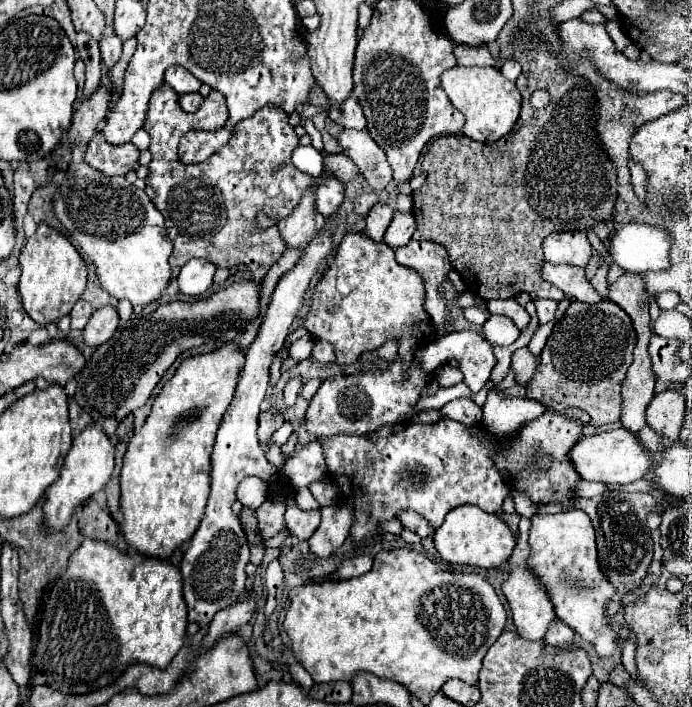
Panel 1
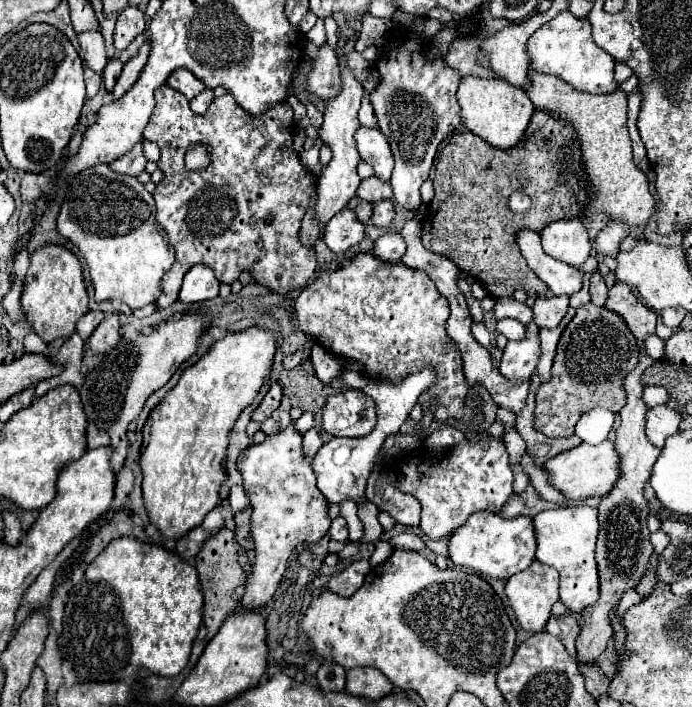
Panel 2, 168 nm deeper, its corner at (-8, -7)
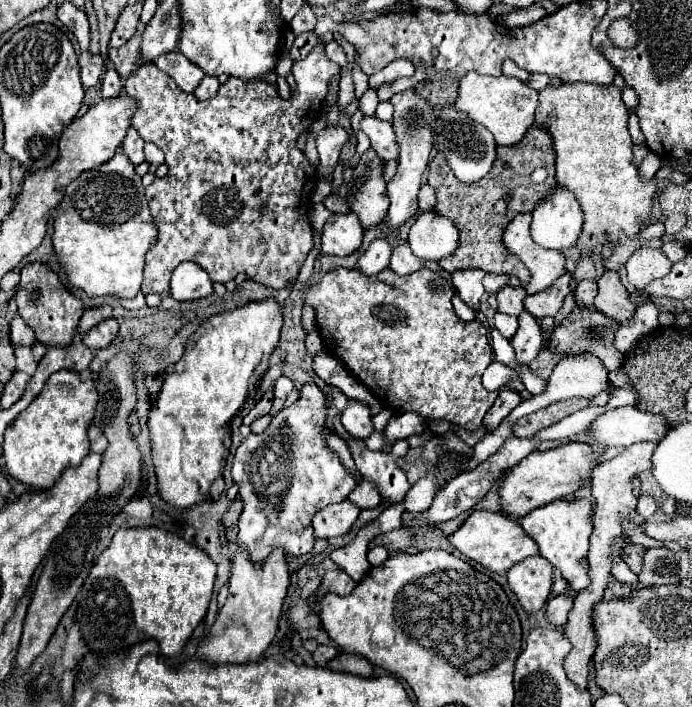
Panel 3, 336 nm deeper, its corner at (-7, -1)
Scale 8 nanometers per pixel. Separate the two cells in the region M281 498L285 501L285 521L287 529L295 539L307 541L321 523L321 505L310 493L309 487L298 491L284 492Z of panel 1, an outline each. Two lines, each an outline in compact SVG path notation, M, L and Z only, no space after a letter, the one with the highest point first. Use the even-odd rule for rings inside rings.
M309 487L298 489L298 491L294 491L293 494L296 505L298 505L298 508L301 510L321 509L321 505L314 498L314 495L310 493Z
M284 492L281 498L285 501L285 521L287 529L295 539L307 541L321 523L321 509L301 510L296 505L292 492Z

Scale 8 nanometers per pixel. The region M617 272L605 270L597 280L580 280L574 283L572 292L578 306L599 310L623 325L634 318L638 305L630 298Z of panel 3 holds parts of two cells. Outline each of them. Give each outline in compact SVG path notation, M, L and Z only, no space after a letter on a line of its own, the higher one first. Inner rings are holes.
M605 270L596 280L598 293L594 299L594 309L623 325L634 318L638 305L630 298L617 272Z
M596 279L580 280L574 283L572 292L575 294L578 306L594 309L594 299L598 293Z

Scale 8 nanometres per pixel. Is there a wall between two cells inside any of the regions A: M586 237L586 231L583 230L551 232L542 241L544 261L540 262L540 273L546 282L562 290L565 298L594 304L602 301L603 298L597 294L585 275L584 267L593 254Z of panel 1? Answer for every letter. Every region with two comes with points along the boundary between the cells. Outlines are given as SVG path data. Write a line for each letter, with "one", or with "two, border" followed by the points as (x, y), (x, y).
A: two, border (544, 261), (570, 263), (583, 267)

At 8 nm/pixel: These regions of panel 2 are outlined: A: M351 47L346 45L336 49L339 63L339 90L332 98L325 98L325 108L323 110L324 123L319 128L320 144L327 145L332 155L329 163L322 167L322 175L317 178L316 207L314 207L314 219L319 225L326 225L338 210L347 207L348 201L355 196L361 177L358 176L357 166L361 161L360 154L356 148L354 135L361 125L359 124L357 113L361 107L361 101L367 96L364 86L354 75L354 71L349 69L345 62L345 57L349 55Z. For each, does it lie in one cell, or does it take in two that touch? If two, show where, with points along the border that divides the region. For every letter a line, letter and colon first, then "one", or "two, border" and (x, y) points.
A: one

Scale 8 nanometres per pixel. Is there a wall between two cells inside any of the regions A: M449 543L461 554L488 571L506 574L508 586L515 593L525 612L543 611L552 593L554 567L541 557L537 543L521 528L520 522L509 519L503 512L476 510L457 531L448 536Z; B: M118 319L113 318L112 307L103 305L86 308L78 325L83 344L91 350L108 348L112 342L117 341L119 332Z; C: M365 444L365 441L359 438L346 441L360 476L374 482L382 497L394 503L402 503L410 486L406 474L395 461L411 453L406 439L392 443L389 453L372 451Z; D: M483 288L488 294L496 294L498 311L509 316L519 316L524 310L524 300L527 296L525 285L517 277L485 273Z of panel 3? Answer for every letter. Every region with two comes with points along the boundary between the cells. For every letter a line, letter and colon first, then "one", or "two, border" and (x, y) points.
A: two, border (539, 554), (522, 558), (506, 573)
B: two, border (112, 318), (106, 318), (81, 334)
C: one
D: two, border (522, 285), (505, 285), (495, 293)

